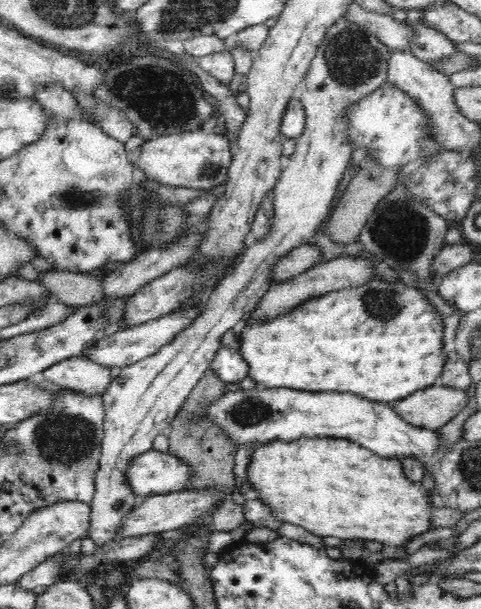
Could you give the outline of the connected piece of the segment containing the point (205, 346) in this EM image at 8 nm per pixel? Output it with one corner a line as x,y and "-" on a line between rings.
341,18
338,19
334,25
329,27
329,31
325,33
325,37
323,37
321,45
317,49
309,69
306,71
307,76
305,77
305,91
303,91
303,95
300,100
304,106
305,112
307,113
305,131
303,131
303,133
297,138
295,153
290,157
288,166
281,174
281,179
277,181
273,191
271,192
274,195
274,216
269,235
267,235
267,237
263,237
263,239
259,240
258,242
250,240
248,249
244,252
244,255
233,268
233,273
224,276
221,281
218,282
216,288
203,302
199,315
185,329
182,329
169,343
166,343
163,347
161,347
157,353
154,353
145,359
141,359
141,361
134,363
129,367
123,368
121,373
115,377
115,379
113,379
113,382
111,382
111,385
107,388
107,391
105,391
105,393
101,396
104,409
102,453
99,463
99,473
97,473
95,478
94,499
89,504
91,507
91,515
89,529
86,535
86,537
93,539
97,546
103,545
105,542
117,538
116,529
119,528
119,525
121,525
121,519
123,519
123,517
125,517
125,515
127,515
127,513
129,513
129,511
136,506
137,497
129,490
129,486
127,486
127,483
125,482
127,461
129,461
129,459
133,459
134,456
141,455
142,452
150,451
153,448
155,437
157,437
157,435
161,433
165,433
166,435
169,434
172,421
175,419
179,411
181,411
181,407
183,407
185,400
187,397
189,397
191,391
193,391
193,387
197,385
197,382
201,379
201,376
209,368
211,368
215,355
217,355
217,351
219,351
222,346
221,337
223,337
223,335
225,335
229,329
235,327
235,325
241,321
241,319
243,320
244,317
256,306
259,297
261,297
265,291
268,290
268,287
271,285
269,277
270,271
272,270
271,266
279,258
283,257
285,253
289,253
289,251
293,251
295,247
299,247
303,245
303,243
307,243
309,239
313,237
313,235
319,232
321,223
326,221
328,213
331,211
331,204
333,201
335,201
337,185
339,185
339,181
343,179
343,173
345,173
345,169
347,169
347,165
349,165
349,161
351,161
351,155
353,155
353,140
351,139
351,136
349,136
349,120
352,119
355,107
359,106
366,98
369,98
371,94
385,87
385,83
388,82
389,59
391,59
391,53
392,51
390,48
385,43
382,43
378,37
372,33
372,30
369,29
369,27
356,23
355,20

